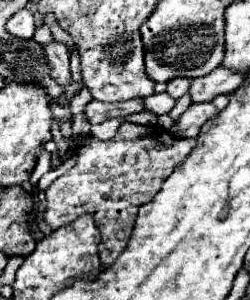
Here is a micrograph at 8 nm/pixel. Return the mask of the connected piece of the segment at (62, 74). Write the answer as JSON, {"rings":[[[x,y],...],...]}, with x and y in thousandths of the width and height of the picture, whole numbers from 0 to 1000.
{"rings":[[[196,140],[172,153],[172,167],[188,173],[188,213],[204,213],[204,253],[220,253],[220,267],[268,293],[276,267],[284,267],[284,233],[276,233],[276,160],[244,140]]]}

